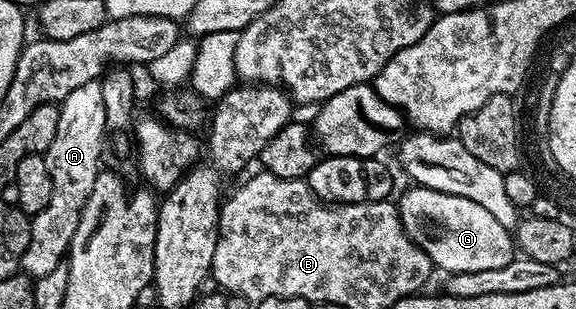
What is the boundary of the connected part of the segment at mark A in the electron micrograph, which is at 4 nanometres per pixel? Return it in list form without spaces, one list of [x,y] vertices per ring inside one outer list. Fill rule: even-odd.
[[[100,80],[86,82],[86,86],[70,90],[67,98],[59,101],[58,130],[54,130],[54,142],[50,142],[46,153],[54,190],[50,193],[50,202],[46,205],[46,210],[31,217],[30,246],[26,246],[26,254],[22,254],[20,263],[21,269],[29,277],[45,276],[50,274],[50,270],[65,263],[68,248],[74,238],[74,230],[78,230],[78,218],[102,170],[100,147],[104,142],[106,144],[108,128],[100,83]]]

